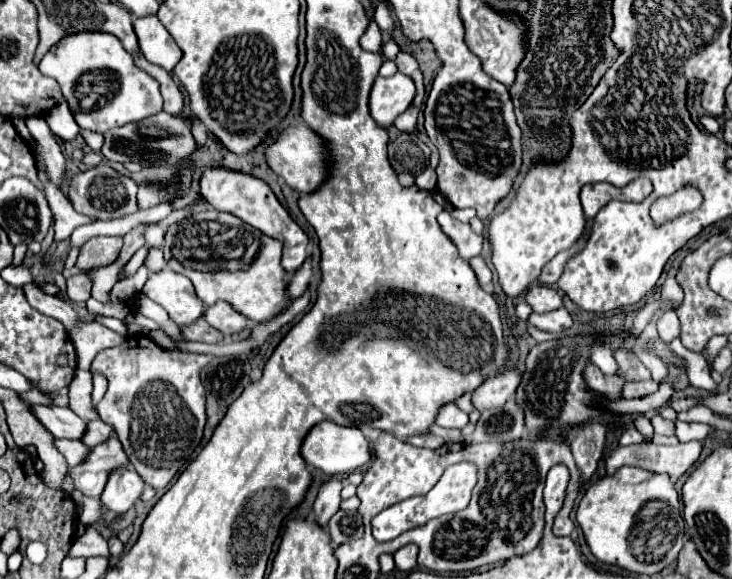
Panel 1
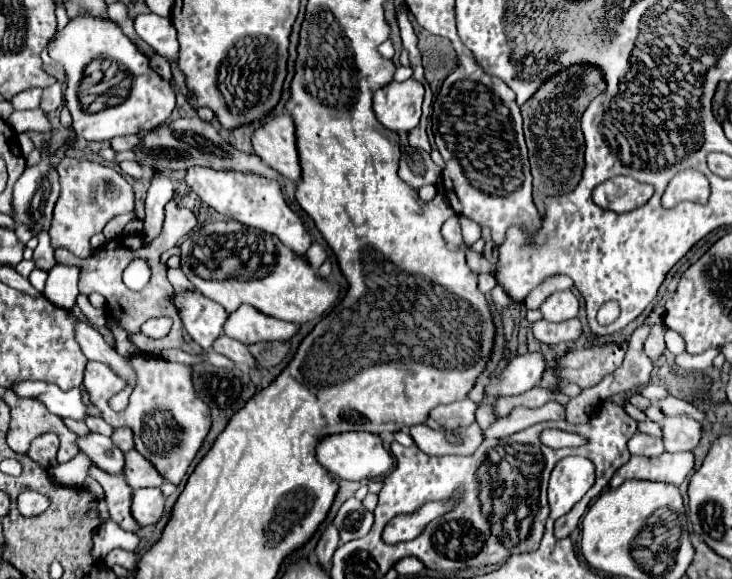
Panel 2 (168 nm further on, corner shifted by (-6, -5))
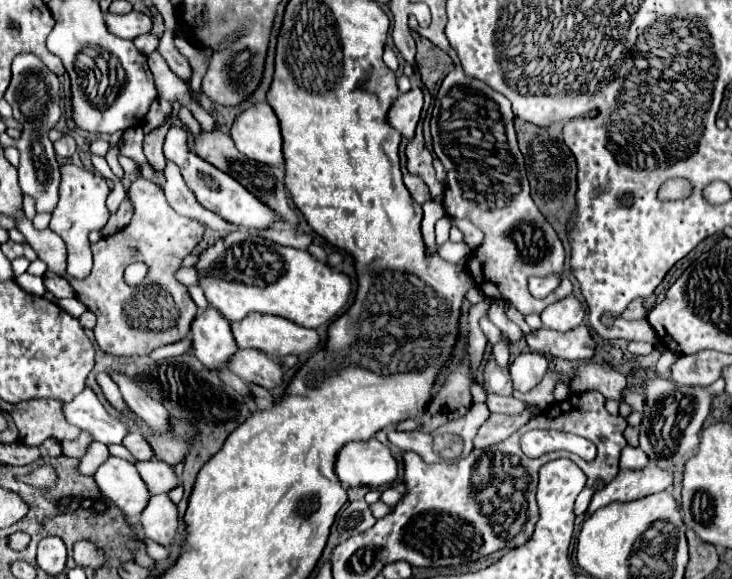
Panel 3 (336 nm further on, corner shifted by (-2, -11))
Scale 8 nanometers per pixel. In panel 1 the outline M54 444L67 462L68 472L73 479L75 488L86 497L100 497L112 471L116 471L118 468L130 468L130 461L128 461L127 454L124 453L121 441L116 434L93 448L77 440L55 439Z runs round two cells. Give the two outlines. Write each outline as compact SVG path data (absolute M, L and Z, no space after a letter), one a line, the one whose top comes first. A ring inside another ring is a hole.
M116 434L92 448L87 460L68 470L78 491L86 497L100 497L108 478L116 469L130 468L127 454Z
M55 439L54 444L67 462L68 470L85 462L88 453L91 453L92 450L89 445L84 445L82 441L77 440Z

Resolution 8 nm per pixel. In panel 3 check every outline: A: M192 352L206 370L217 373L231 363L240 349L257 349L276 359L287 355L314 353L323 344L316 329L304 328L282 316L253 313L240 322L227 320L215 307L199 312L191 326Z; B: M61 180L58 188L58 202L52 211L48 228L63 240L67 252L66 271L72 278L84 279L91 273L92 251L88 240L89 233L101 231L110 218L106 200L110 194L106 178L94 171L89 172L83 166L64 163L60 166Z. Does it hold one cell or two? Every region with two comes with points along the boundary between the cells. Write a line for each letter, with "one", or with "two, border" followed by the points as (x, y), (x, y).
A: two, border (230, 323), (232, 336), (236, 345), (240, 348)
B: one

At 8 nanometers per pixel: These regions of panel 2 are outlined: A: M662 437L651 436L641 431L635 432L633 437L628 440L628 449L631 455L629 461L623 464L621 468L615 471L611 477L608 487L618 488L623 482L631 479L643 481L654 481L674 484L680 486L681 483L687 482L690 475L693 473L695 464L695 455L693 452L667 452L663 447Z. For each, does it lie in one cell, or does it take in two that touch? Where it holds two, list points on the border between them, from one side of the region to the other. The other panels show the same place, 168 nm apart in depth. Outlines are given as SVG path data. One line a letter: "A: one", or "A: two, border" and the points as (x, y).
A: two, border (664, 451), (659, 455), (650, 457), (632, 455)

